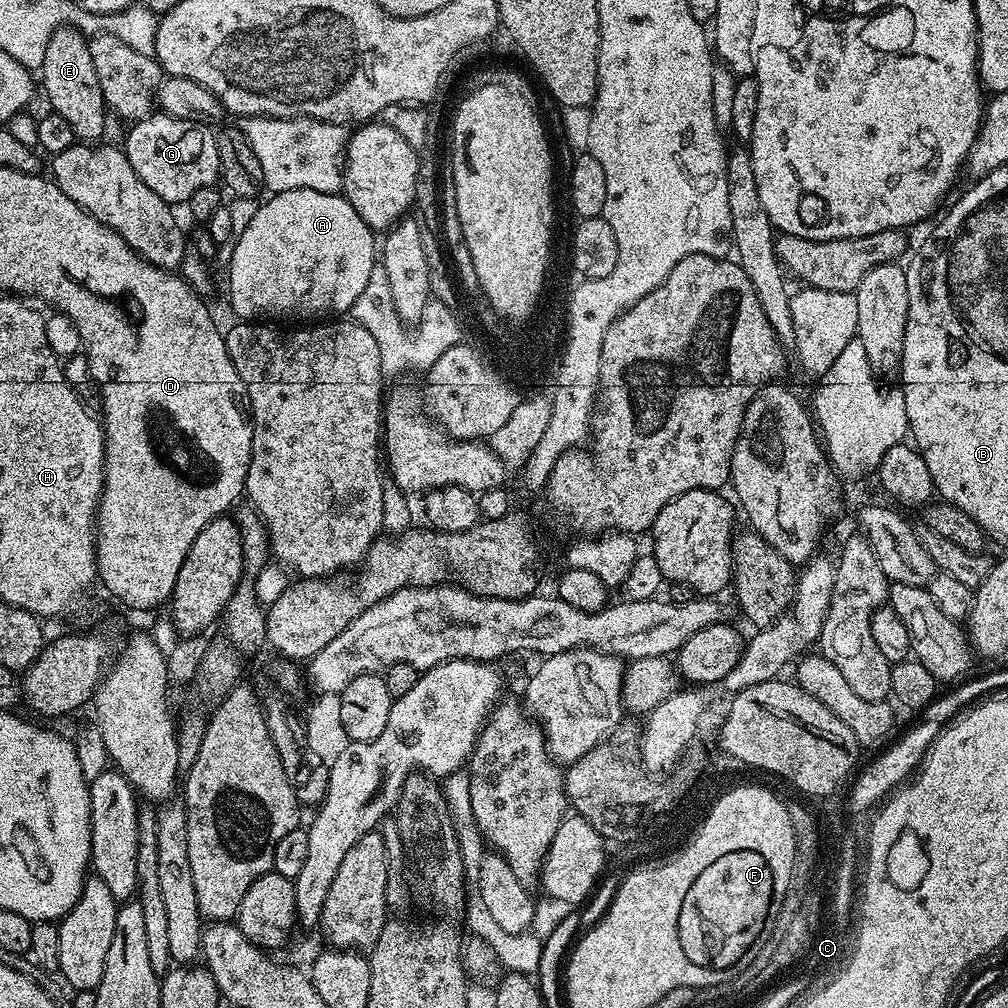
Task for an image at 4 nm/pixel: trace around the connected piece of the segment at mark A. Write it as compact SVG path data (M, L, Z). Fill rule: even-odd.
M286 190L267 197L265 204L261 203L256 209L250 226L235 237L231 245L232 256L226 262L228 268L228 300L232 303L232 312L244 322L324 322L341 314L351 313L354 302L358 302L358 294L366 290L366 282L370 282L370 274L378 267L378 240L375 240L374 229L366 226L362 218L358 218L358 210L350 206L343 194L331 192L322 194L318 190Z

